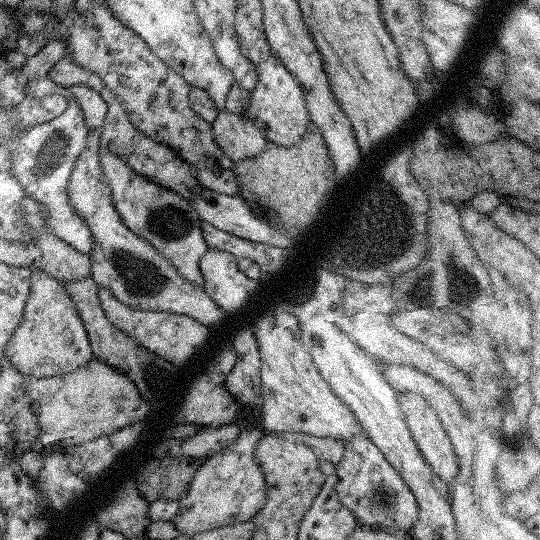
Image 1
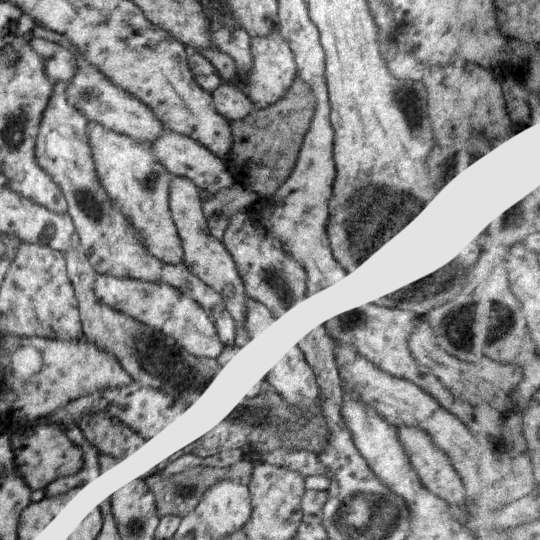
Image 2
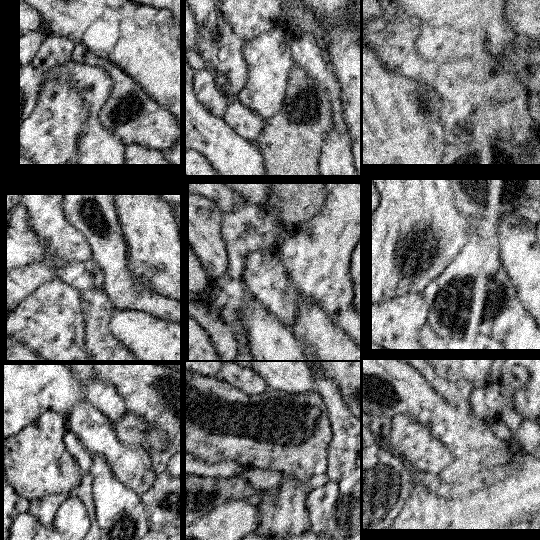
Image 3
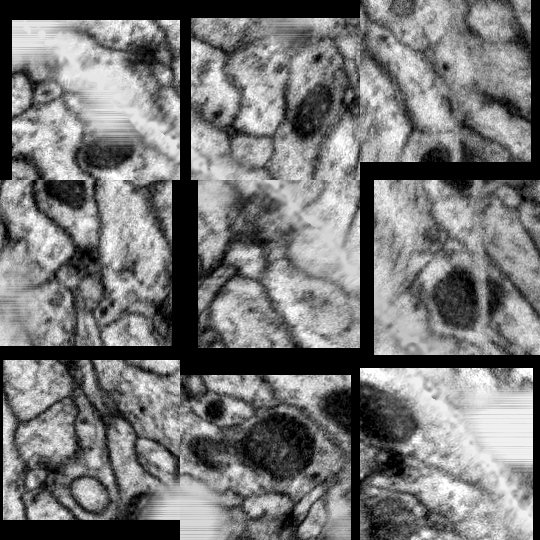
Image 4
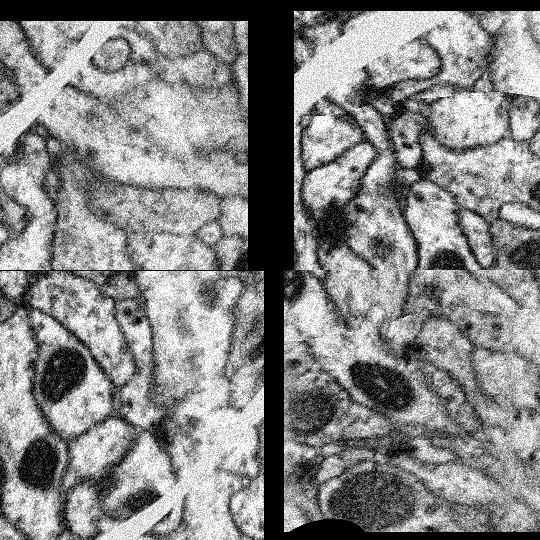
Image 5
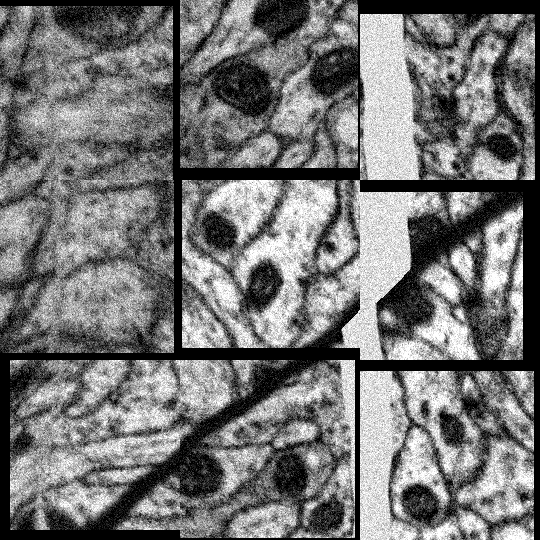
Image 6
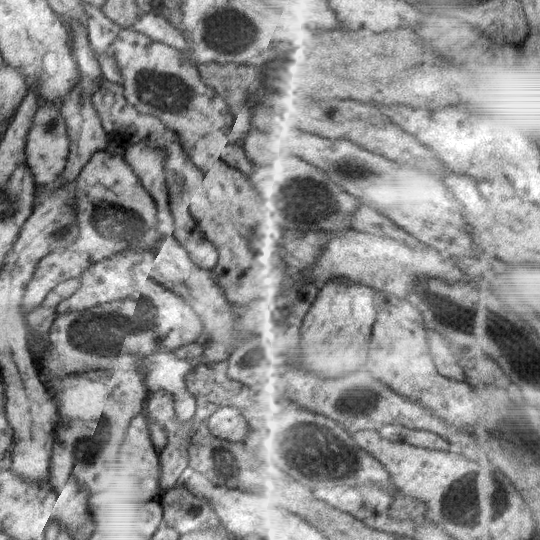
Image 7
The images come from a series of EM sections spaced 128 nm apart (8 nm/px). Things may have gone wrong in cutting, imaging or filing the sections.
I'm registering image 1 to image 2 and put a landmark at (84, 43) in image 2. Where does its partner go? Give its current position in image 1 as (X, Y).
(106, 90)

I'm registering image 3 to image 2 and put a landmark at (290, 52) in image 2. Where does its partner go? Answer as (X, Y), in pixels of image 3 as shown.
(294, 59)

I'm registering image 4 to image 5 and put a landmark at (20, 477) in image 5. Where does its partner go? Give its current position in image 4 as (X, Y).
(42, 183)

